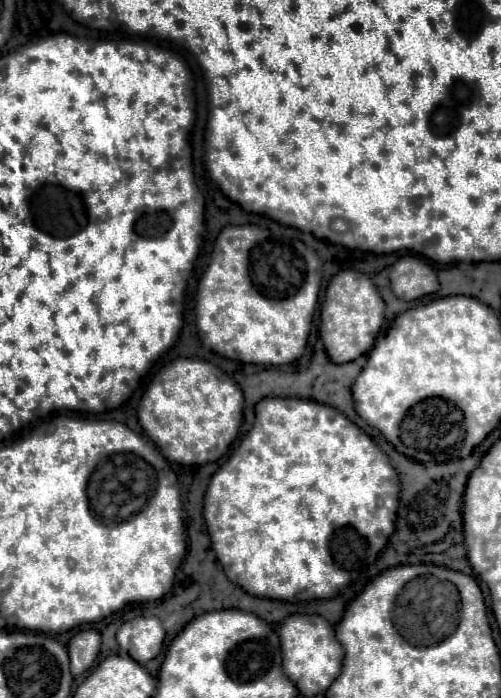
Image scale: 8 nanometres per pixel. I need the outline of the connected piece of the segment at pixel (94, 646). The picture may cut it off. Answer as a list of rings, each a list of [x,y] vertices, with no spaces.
[[[95,629],[80,630],[69,641],[67,649],[69,649],[71,672],[74,676],[79,676],[94,666],[99,647],[101,647],[101,635]]]

